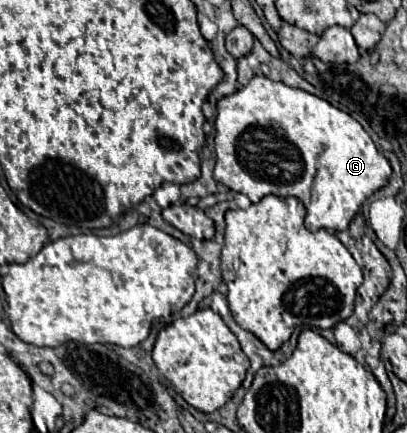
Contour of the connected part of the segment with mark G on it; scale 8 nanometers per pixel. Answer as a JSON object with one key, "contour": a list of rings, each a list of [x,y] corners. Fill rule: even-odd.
{"contour":[[[265,75],[253,77],[243,89],[217,101],[215,131],[215,181],[223,183],[231,191],[247,195],[253,203],[265,195],[297,197],[305,205],[305,227],[309,231],[347,229],[363,201],[387,185],[391,175],[389,161],[377,151],[371,137],[351,115],[307,91],[271,81]]]}

